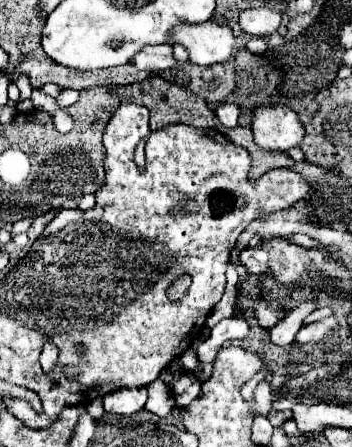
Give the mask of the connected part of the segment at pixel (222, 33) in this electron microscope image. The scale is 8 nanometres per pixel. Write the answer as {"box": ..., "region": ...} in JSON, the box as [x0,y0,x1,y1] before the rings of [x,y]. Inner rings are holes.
{"box":[171,22,235,66],"region":[[[215,22],[187,24],[173,32],[171,44],[183,44],[189,50],[189,60],[193,64],[213,66],[233,58],[235,36],[229,26],[219,26]]]}

